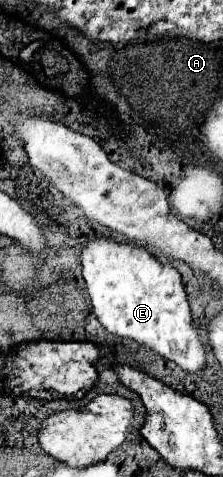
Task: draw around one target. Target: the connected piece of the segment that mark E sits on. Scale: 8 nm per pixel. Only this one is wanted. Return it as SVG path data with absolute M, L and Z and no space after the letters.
M98 237L82 249L82 275L94 313L108 333L128 335L164 359L178 363L184 371L202 375L206 365L204 345L192 325L180 273L172 265L160 263L146 249Z

